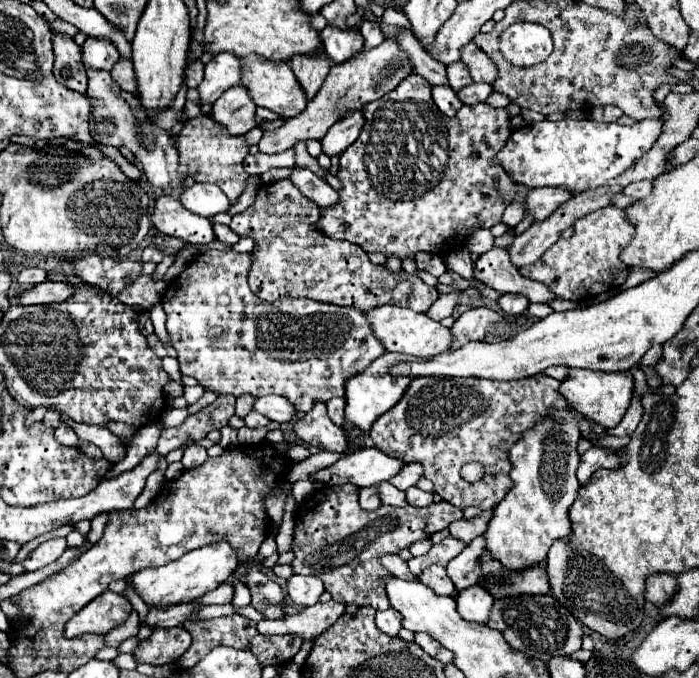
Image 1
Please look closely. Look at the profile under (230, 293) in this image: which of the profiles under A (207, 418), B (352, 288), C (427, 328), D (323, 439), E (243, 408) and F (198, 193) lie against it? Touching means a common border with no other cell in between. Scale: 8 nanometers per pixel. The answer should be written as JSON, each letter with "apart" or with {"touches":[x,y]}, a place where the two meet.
{"A":{"touches":[228,393]},"B":{"touches":[250,287]},"C":{"touches":[374,332]},"D":{"touches":[314,403]},"E":{"touches":[245,394]},"F":"apart"}

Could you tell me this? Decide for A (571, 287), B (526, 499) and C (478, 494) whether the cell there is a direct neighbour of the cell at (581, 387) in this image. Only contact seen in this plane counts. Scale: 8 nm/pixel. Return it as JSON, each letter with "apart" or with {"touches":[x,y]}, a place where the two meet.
{"A":"apart","B":{"touches":[578,411]},"C":{"touches":[562,394]}}

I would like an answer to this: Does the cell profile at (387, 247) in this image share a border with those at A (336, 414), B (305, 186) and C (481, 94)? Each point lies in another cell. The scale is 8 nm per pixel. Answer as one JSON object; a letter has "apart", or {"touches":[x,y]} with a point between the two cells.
{"A":"apart","B":{"touches":[331,203]},"C":{"touches":[474,104]}}

